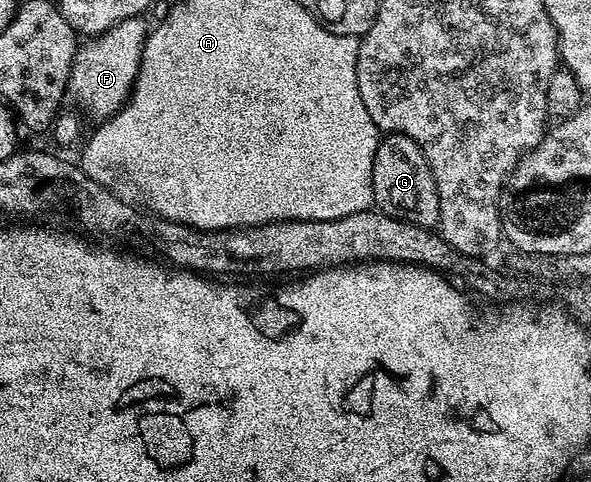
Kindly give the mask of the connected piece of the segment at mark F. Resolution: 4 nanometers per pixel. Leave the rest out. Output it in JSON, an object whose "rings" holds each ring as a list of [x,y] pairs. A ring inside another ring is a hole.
{"rings":[[[142,17],[123,19],[121,23],[86,41],[75,55],[67,92],[70,97],[72,95],[83,107],[95,114],[96,119],[108,119],[113,116],[132,92],[141,65],[145,39],[149,33],[143,21]]]}

